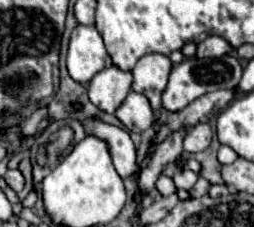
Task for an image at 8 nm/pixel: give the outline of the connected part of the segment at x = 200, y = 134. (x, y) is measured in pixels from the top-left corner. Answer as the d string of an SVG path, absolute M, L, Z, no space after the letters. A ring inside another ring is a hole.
M200 123L200 125L194 125L186 139L184 139L184 151L188 153L200 153L204 151L208 145L210 145L210 139L212 139L212 129L208 123Z

